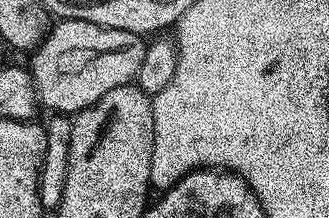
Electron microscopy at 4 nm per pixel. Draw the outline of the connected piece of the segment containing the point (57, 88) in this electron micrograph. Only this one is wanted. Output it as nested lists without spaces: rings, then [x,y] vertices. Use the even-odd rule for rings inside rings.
[[[59,19],[52,24],[39,48],[30,54],[29,68],[40,102],[51,111],[74,115],[88,109],[113,87],[134,82],[141,71],[148,42],[138,33],[101,27],[97,23]]]

